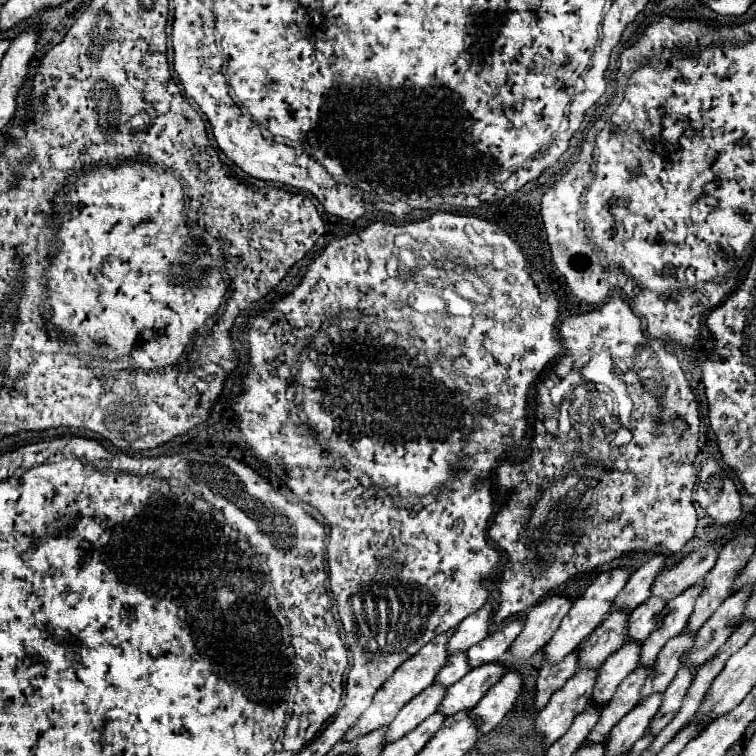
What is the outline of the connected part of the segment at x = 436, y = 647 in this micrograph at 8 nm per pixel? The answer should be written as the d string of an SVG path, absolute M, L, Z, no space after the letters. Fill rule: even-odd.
M445 632L445 634L439 634L437 638L433 638L433 642L425 644L413 658L405 660L399 670L377 690L371 706L361 714L361 718L357 718L357 722L345 732L345 742L351 742L355 738L361 738L369 732L375 732L379 728L385 728L395 716L397 712L413 698L417 696L419 692L423 692L427 686L433 684L433 678L437 676L437 670L441 670L441 666L445 666L445 642L451 638L451 632Z

